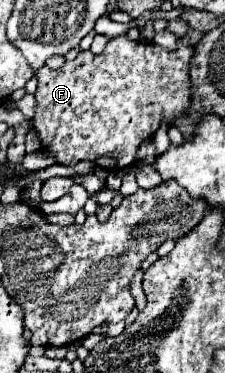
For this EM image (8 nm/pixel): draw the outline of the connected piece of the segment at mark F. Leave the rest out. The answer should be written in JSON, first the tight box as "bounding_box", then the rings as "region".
{"bounding_box":[32,36,194,170],"region":[[[118,36],[106,44],[102,54],[80,52],[74,60],[66,60],[56,70],[50,70],[48,66],[38,70],[38,90],[34,94],[36,112],[32,126],[40,138],[42,150],[62,166],[74,166],[82,160],[90,160],[104,170],[122,170],[132,166],[140,144],[158,132],[162,120],[172,126],[178,116],[190,112],[190,58],[194,54],[194,46],[188,36],[178,38],[176,46],[176,50],[166,50],[154,42]]]}

